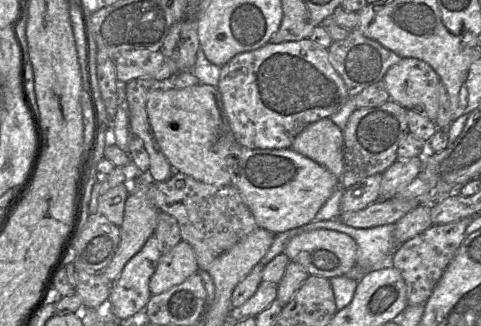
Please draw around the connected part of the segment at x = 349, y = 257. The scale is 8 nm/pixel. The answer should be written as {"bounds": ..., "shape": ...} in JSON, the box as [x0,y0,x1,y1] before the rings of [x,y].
{"bounds":[284,229,357,278],"shape":[[[319,229],[293,237],[286,245],[284,254],[291,262],[300,264],[309,275],[325,278],[345,276],[357,263],[356,242],[347,234],[334,230]]]}

